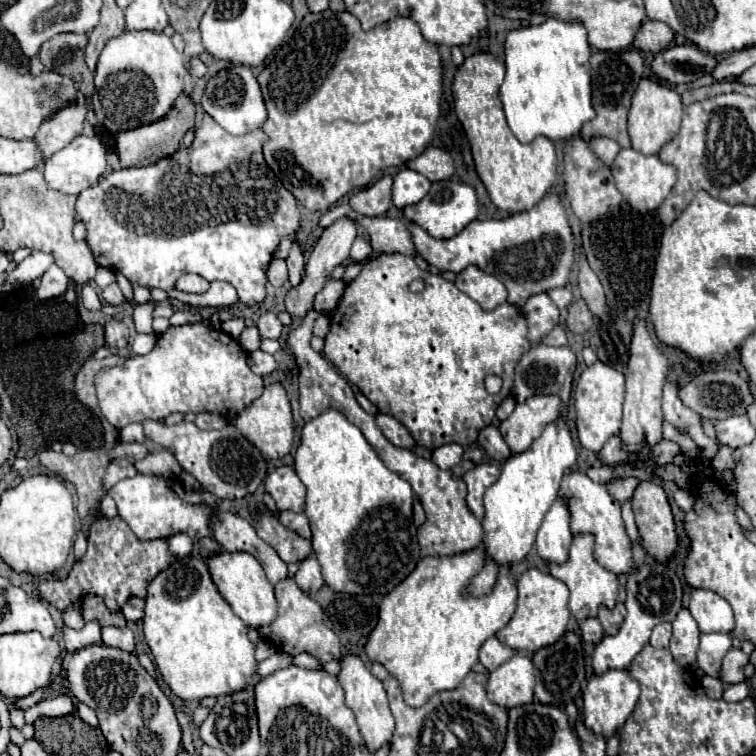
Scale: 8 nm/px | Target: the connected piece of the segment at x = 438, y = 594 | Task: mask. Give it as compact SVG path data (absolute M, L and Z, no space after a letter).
M476 546L456 556L422 558L418 566L390 594L384 596L380 604L378 624L366 642L366 654L372 662L384 664L386 670L400 680L402 694L408 706L418 708L432 694L456 688L460 680L470 672L470 668L478 662L480 646L510 622L516 610L518 590L516 590L516 578L512 576L508 566L498 566L498 578L490 594L476 596L466 592L466 586L478 572L482 572L486 562L488 554L484 546Z

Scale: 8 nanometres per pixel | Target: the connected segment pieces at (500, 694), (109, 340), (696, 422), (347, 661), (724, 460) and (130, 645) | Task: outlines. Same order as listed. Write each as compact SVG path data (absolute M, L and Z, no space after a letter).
M516 652L508 662L490 672L488 698L494 704L512 708L516 704L528 704L534 690L534 662L528 654Z
M108 320L106 328L106 346L110 350L122 350L128 346L128 338L130 338L130 330L122 320Z
M666 382L666 384L664 384L664 398L662 398L664 418L666 418L674 428L688 432L688 436L690 436L702 450L708 450L708 448L718 446L714 440L710 440L708 436L704 436L700 418L694 416L694 412L680 400L678 390L680 390L680 384L678 384L678 382Z
M344 656L340 660L340 674L338 680L346 692L346 704L348 708L352 708L352 712L356 714L356 722L360 726L360 732L368 744L368 748L380 748L384 746L394 732L394 718L392 712L388 708L388 700L386 700L386 690L382 686L382 682L370 672L370 668L364 664L364 660L360 656Z
M722 446L716 454L716 458L712 458L712 466L720 472L722 470L732 470L734 464L736 464L734 462L734 448L730 448L730 446Z
M116 626L102 628L102 644L124 650L124 652L136 652L136 638L128 626L126 628L116 628Z

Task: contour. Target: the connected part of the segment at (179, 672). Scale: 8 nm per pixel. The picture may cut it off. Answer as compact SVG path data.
M184 558L170 564L162 570L150 584L144 608L144 636L152 650L154 662L162 680L170 686L170 690L182 700L202 700L206 696L222 696L238 692L246 686L246 682L256 672L254 646L248 640L246 624L232 612L230 604L222 598L212 576L208 572L208 564L202 558Z

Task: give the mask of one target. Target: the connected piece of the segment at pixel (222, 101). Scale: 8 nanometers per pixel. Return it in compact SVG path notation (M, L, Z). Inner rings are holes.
M230 66L226 70L220 70L214 74L202 94L202 108L206 114L210 114L226 132L234 136L242 136L254 128L260 128L266 120L266 106L262 100L260 86L256 82L256 76L248 66Z

